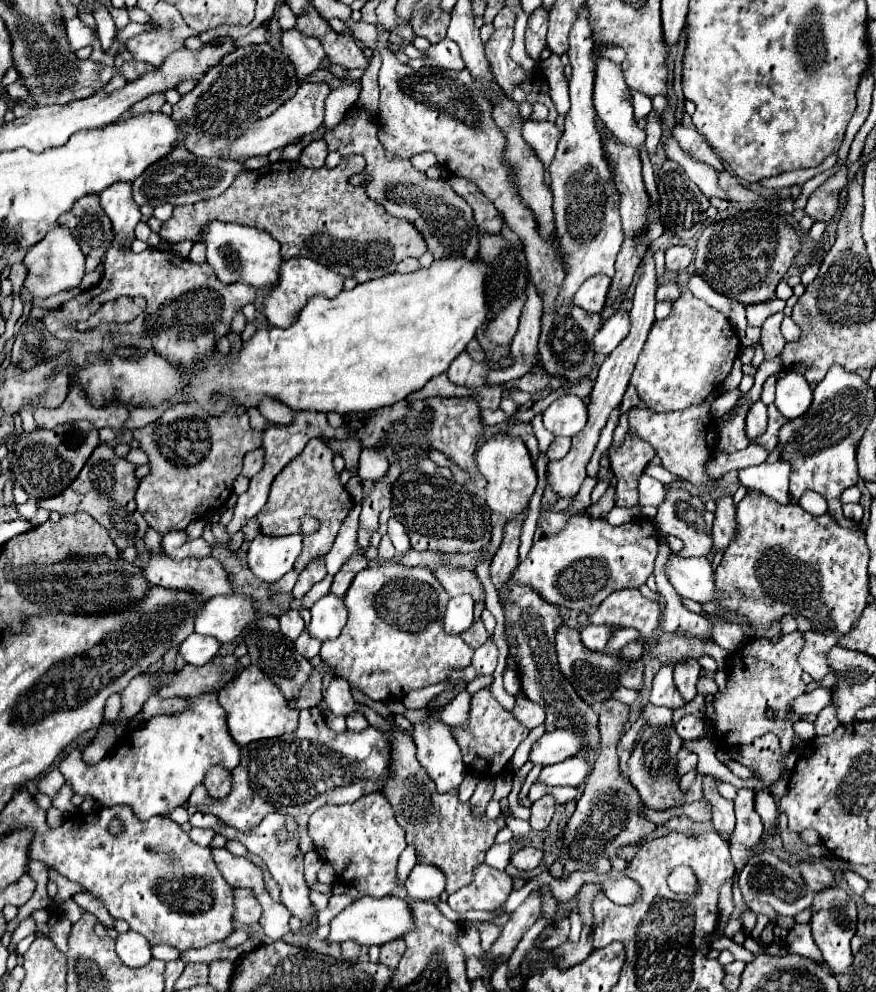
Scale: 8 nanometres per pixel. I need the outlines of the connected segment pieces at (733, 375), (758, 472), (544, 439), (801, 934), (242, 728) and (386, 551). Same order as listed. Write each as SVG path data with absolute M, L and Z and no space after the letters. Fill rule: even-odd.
M736 358L731 373L723 381L723 385L721 387L722 389L720 391L721 393L725 393L729 390L739 388L740 382L743 377L741 367L742 367L742 362L740 358Z
M776 459L774 463L760 463L742 469L740 483L785 505L790 503L789 476L790 463L786 459ZM776 465L780 465L780 471Z
M538 413L533 417L531 420L531 425L534 434L538 439L539 450L541 450L542 453L546 454L548 447L551 445L552 441L555 438L554 435L552 435L552 433L550 433L544 427L541 413Z
M794 925L788 933L788 949L796 955L802 955L806 959L812 959L818 965L824 965L822 953L816 947L812 935L810 935L810 925Z
M254 665L242 669L230 683L226 683L218 691L218 703L226 711L228 733L240 747L258 739L272 739L284 733L292 733L298 727L298 709L290 707L272 679L268 679L268 675L264 675Z
M386 534L382 537L380 547L378 547L378 558L380 560L390 560L395 554L395 548Z

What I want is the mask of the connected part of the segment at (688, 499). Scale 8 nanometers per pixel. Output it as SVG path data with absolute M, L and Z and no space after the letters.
M666 489L664 501L658 507L658 513L654 517L654 525L656 525L658 531L674 535L674 537L684 541L684 549L678 551L678 555L684 555L684 557L700 557L700 555L710 557L710 551L712 551L712 535L710 535L712 533L712 521L714 521L714 515L710 511L706 511L704 503L684 489Z

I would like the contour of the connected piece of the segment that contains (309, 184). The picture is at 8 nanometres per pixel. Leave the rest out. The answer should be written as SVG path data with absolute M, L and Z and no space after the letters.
M352 155L352 157L344 157L340 165L334 169L326 169L326 167L306 169L298 161L276 161L258 171L242 171L236 175L234 183L222 195L214 199L198 201L194 205L176 207L172 217L164 223L160 237L170 243L178 243L186 239L198 241L200 229L204 229L206 223L210 223L212 219L218 219L218 221L256 227L260 231L270 233L282 245L282 259L312 257L322 265L330 267L332 271L340 273L342 277L354 277L358 283L394 273L396 265L406 257L418 259L420 255L424 255L426 243L410 221L386 213L386 209L380 203L372 201L362 187L350 185L350 171L364 171L364 167L366 167L364 157Z

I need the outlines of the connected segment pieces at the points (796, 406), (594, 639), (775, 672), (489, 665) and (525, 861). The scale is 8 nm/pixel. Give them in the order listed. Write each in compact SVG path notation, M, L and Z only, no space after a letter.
M786 373L776 383L776 407L788 419L804 415L812 405L812 389L800 373Z
M586 625L582 629L582 639L584 645L592 651L604 651L608 645L608 639L616 631L616 625Z
M798 631L782 635L782 639L774 645L768 639L752 639L744 649L734 653L732 669L726 677L724 693L716 693L714 709L716 709L716 739L720 741L720 733L726 745L744 745L752 743L756 737L764 733L776 733L780 737L780 745L784 753L792 749L792 741L796 737L792 725L786 721L788 705L792 699L806 691L806 683L802 681L802 667L796 657L802 647L802 635Z
M488 639L480 649L472 655L472 667L476 669L476 675L492 675L498 661L498 647L492 639Z
M522 847L518 849L514 855L512 855L512 863L520 869L520 871L528 871L528 869L534 869L540 865L542 861L542 851L536 849L536 847Z

